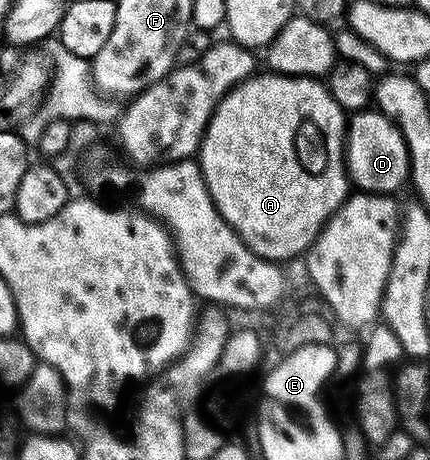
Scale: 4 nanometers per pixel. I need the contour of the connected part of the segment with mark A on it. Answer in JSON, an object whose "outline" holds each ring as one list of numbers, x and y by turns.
{"outline":[[253,75,247,81,240,82,218,102,216,109,212,112,212,118,208,121,208,126,204,128,204,137,200,140,198,164,212,202,216,204,216,212,222,215,222,219,226,219,228,226,239,235,242,243,246,243,248,250,266,261,287,263,292,258,307,254,324,224,336,214,350,196,350,178,346,168,346,113,338,107,338,103,334,103,327,88,319,80,311,77,285,77,283,75,260,76]]}

